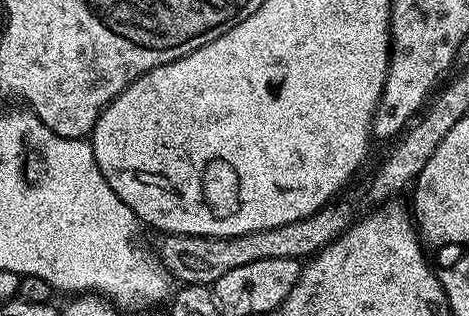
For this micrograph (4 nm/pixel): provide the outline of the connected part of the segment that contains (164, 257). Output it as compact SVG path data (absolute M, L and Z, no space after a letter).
M338 199L324 204L313 216L299 222L287 222L287 226L275 226L271 230L255 230L238 236L171 236L166 235L161 244L159 257L166 271L174 281L182 285L204 284L211 286L223 274L239 266L265 258L291 258L300 261L314 256L335 238L342 236L355 222L353 204L349 200Z

